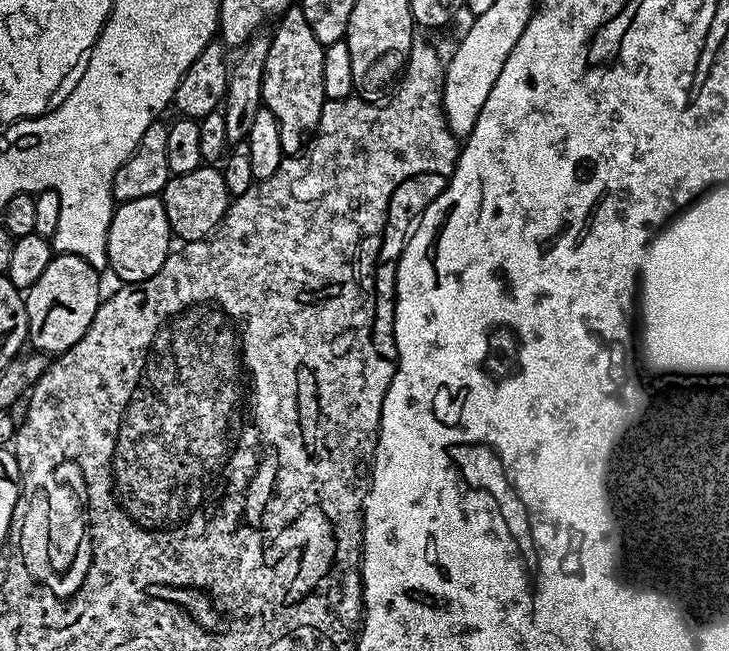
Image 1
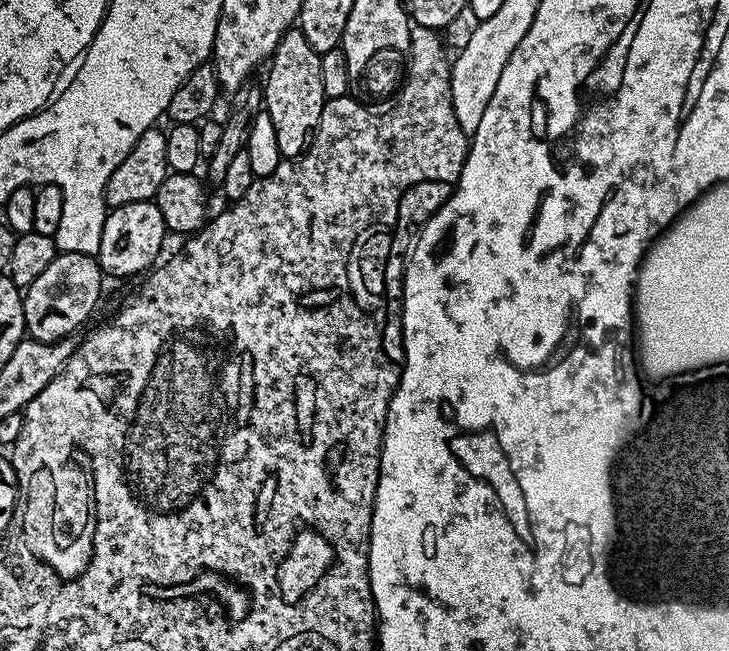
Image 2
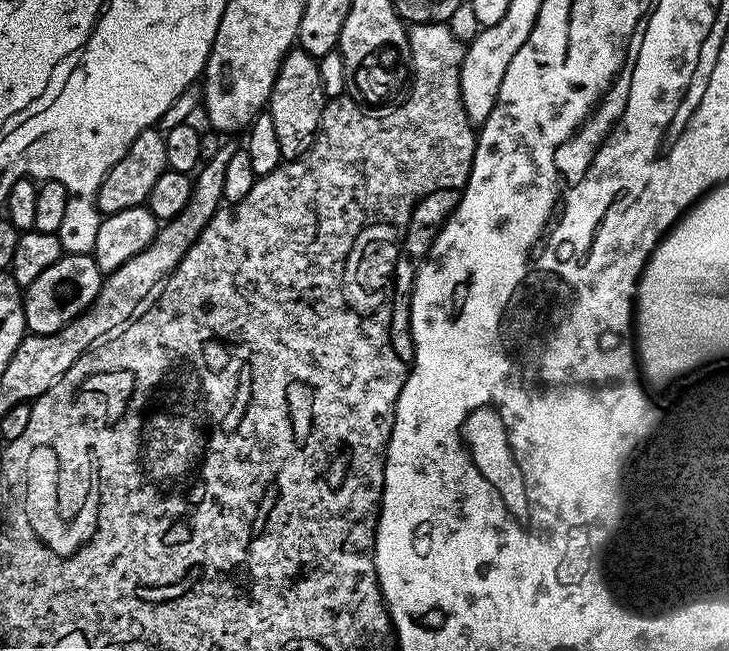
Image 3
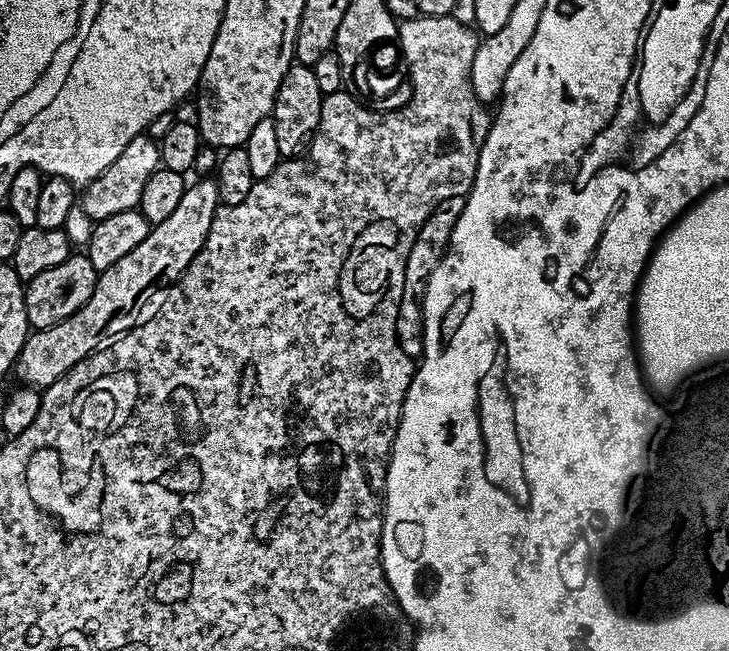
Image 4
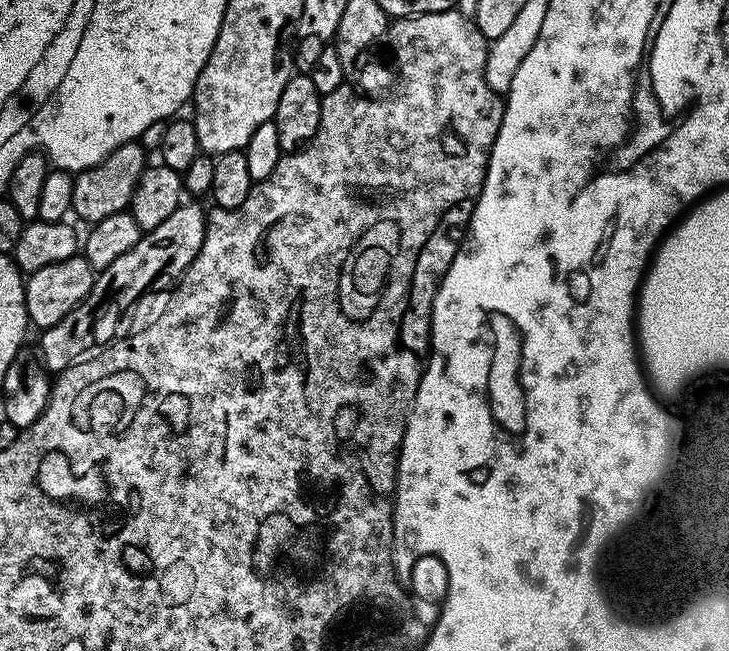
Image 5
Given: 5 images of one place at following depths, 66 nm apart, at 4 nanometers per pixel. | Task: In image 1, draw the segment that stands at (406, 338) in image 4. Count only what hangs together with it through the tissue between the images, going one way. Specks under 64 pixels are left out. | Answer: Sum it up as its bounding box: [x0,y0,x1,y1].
[370,174,448,361]

